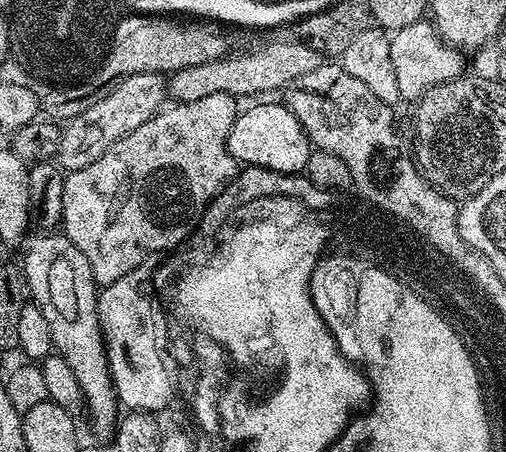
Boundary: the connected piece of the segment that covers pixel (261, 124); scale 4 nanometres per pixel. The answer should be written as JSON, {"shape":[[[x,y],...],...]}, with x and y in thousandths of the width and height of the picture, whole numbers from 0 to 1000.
{"shape":[[[538,221],[508,223],[514,226],[508,235],[498,235],[492,243],[476,241],[468,250],[455,283],[451,334],[466,347],[468,361],[482,367],[516,367],[559,385],[583,385],[585,369],[597,376],[607,369],[619,325],[581,248],[573,248],[567,232],[553,228],[551,235],[545,226],[530,223]]]}

